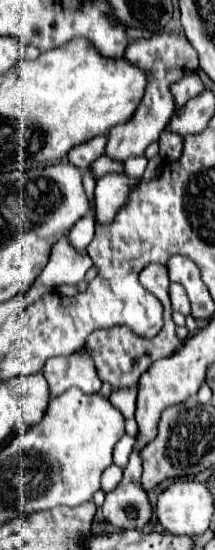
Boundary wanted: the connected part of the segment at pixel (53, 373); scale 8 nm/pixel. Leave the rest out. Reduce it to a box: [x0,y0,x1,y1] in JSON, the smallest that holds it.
[42,352,102,396]

